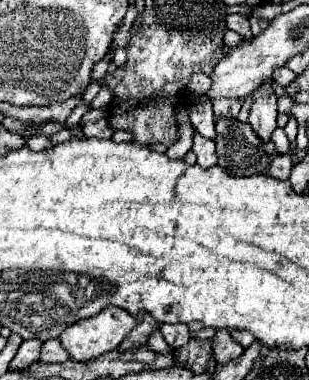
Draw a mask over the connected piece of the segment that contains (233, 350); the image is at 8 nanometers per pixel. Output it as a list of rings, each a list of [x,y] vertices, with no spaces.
[[[220,330],[214,334],[212,350],[214,350],[216,362],[228,362],[232,358],[238,358],[244,352],[244,348],[238,342],[234,342],[230,338],[230,332],[226,332],[226,330]]]

